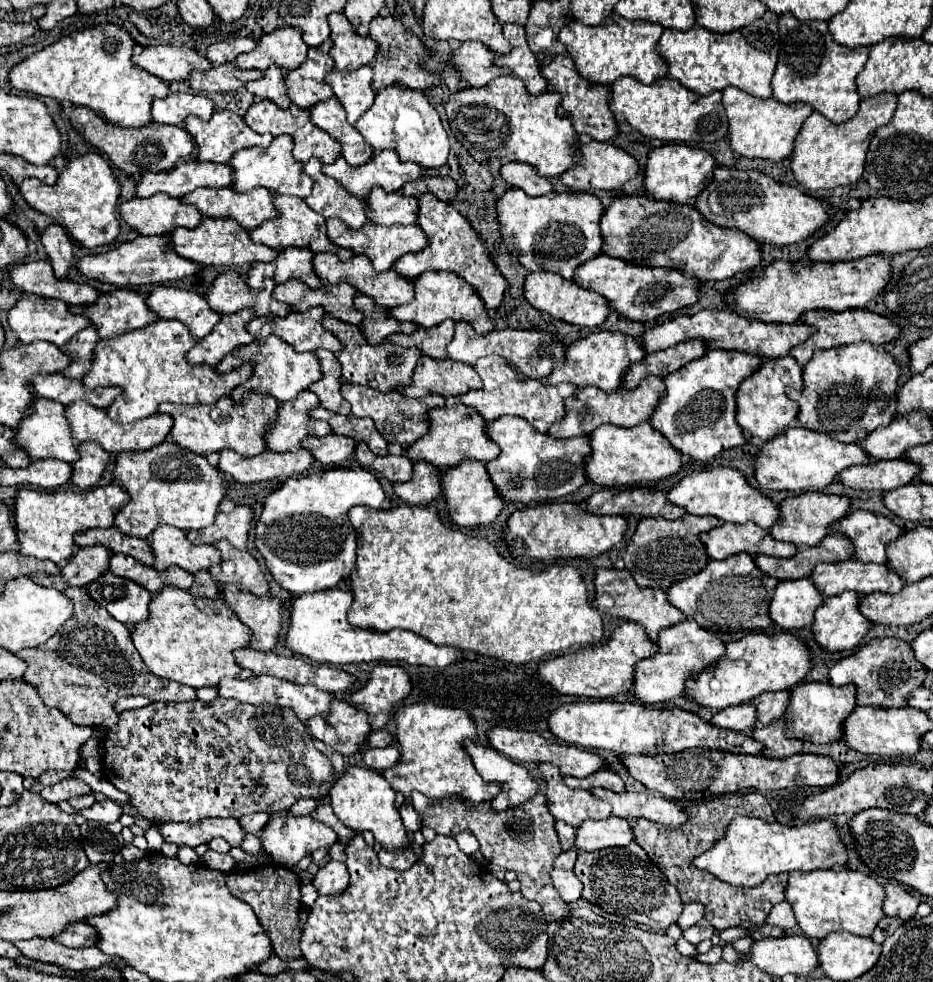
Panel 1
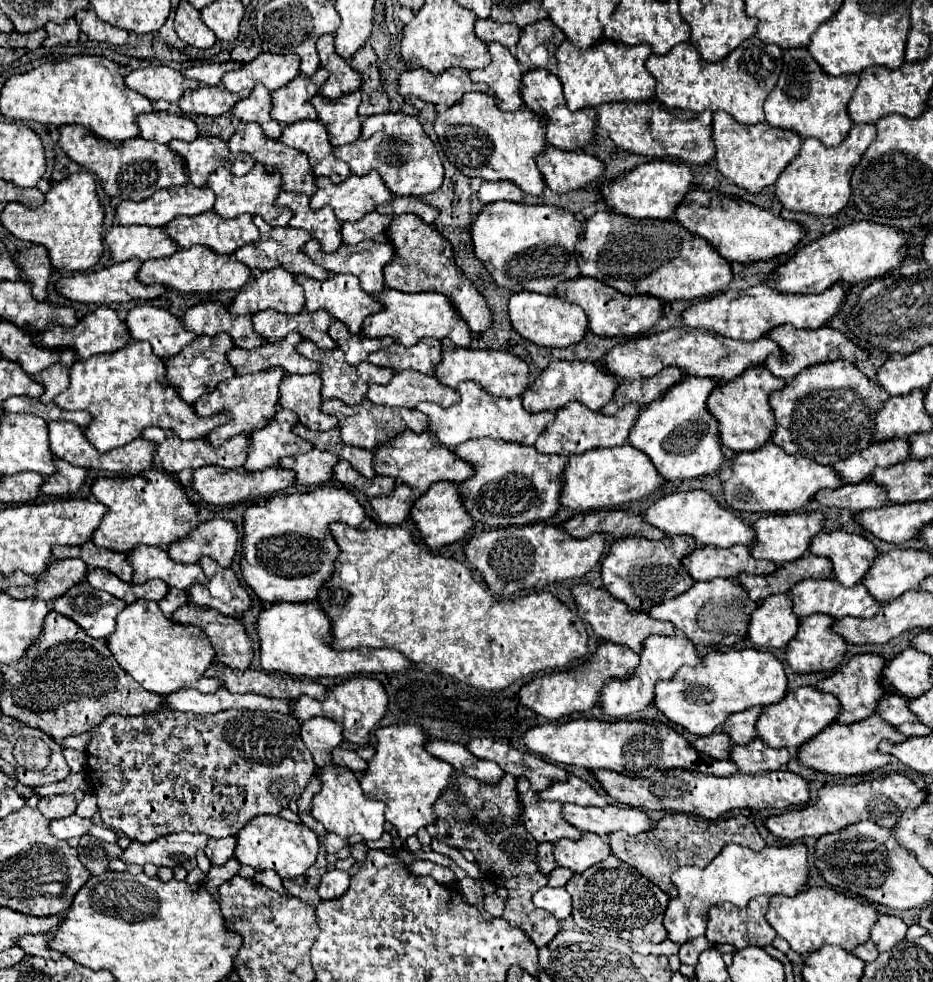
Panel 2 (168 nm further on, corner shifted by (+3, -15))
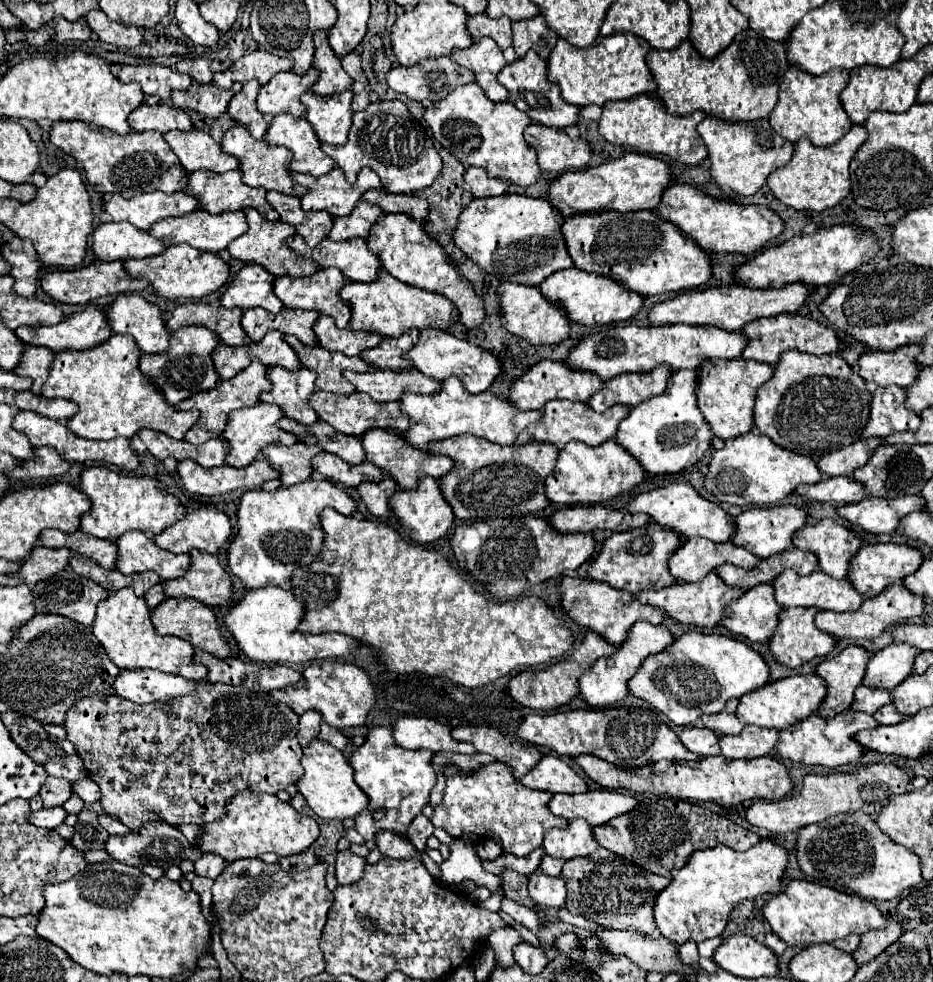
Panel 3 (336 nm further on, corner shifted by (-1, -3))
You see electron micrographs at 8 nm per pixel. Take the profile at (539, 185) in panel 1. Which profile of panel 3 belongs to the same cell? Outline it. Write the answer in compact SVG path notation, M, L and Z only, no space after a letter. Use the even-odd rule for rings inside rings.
M469 166L465 170L465 184L467 188L471 190L471 194L475 198L483 198L483 196L501 196L505 194L507 190L507 182L503 180L495 180L495 178L489 178L487 172L483 172L483 168L475 168L475 166Z

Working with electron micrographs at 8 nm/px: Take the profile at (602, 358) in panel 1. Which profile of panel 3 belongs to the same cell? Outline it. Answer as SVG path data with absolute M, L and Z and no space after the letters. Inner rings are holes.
M543 360L537 362L535 366L531 366L523 376L519 376L513 386L509 388L509 396L511 404L517 404L517 410L541 410L549 400L555 398L567 398L573 402L587 402L599 388L603 386L601 378L591 374L591 372L579 372L579 370L571 370L567 368L563 362L551 362L551 360Z

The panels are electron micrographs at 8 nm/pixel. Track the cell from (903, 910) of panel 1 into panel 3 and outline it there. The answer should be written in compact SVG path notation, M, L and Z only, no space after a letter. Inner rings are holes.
M887 918L885 930L873 930L873 932L867 932L867 934L861 936L859 948L851 954L855 958L855 964L861 966L861 964L871 962L881 952L885 952L899 936L901 936L901 926L895 920Z

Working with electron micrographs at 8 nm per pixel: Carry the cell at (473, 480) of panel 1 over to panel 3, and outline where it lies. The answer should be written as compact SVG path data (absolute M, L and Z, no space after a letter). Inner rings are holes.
M429 476L419 480L415 490L395 492L395 496L391 496L391 500L389 500L389 508L395 514L397 522L401 524L403 532L417 544L429 544L429 542L439 540L441 536L445 536L445 532L451 528L451 524L455 520L451 506L443 500L443 494L439 490L439 482Z

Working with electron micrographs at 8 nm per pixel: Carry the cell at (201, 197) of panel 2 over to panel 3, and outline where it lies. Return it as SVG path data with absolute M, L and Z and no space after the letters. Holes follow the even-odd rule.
M151 192L129 200L125 200L119 194L113 194L105 198L103 210L111 216L113 222L129 222L139 230L147 230L159 218L185 216L191 210L197 210L197 200L187 192L175 192L175 194Z

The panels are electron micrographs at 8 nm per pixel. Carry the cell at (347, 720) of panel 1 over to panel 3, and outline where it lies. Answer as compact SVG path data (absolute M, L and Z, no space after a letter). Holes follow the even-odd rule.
M307 710L303 716L299 716L297 740L301 746L307 746L313 738L319 736L319 724L321 724L321 714L315 710Z

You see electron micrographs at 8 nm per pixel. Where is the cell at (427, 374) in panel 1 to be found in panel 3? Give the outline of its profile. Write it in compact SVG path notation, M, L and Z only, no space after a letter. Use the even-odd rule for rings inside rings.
M369 370L363 374L357 372L343 372L343 378L349 380L357 392L371 396L375 402L395 402L403 396L403 392L415 394L433 394L441 388L441 382L435 382L423 376L419 370Z

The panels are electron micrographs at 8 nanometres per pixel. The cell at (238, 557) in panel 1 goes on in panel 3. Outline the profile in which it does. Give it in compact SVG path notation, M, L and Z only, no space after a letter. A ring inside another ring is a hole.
M191 550L189 556L191 564L187 572L181 578L163 582L167 596L169 598L187 596L211 608L229 604L233 596L231 576L221 568L217 558L197 550Z

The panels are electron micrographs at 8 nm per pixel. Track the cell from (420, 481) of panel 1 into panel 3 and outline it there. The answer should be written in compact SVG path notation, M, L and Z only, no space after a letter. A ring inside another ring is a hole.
M383 476L381 482L377 484L369 484L369 482L363 482L357 486L357 492L361 496L361 500L365 502L369 514L377 516L377 518L387 518L391 514L389 510L389 498L395 494L397 490L397 484L395 480L391 480L391 476Z

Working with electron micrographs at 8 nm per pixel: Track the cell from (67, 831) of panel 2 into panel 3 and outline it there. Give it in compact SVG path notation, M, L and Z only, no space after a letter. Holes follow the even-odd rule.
M61 806L55 808L41 808L37 812L31 812L31 824L39 826L39 828L55 828L59 824L63 824L67 812Z

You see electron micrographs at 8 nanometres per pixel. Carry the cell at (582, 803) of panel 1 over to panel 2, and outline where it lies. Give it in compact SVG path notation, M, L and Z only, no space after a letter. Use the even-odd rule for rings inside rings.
M517 778L517 792L525 806L521 820L525 822L527 832L533 834L537 842L555 842L561 838L579 840L581 830L567 824L567 820L563 820L561 816L563 804L539 800L539 792L535 792L529 780L523 778Z

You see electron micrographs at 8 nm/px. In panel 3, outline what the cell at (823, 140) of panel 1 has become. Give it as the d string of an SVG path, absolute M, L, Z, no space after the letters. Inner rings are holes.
M851 126L851 130L839 142L825 148L817 148L807 138L801 138L799 142L795 142L795 152L789 164L769 174L769 190L779 202L791 206L793 210L823 212L837 206L851 192L849 162L857 152L859 144L863 144L863 140L867 140L867 132L863 126Z

